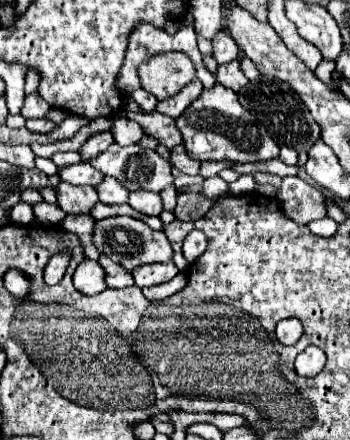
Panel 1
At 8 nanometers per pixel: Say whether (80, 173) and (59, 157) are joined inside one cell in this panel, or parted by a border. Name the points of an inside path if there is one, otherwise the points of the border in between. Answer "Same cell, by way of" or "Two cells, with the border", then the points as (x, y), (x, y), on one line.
Two cells, with the border (59, 169), (80, 163), (82, 161)

